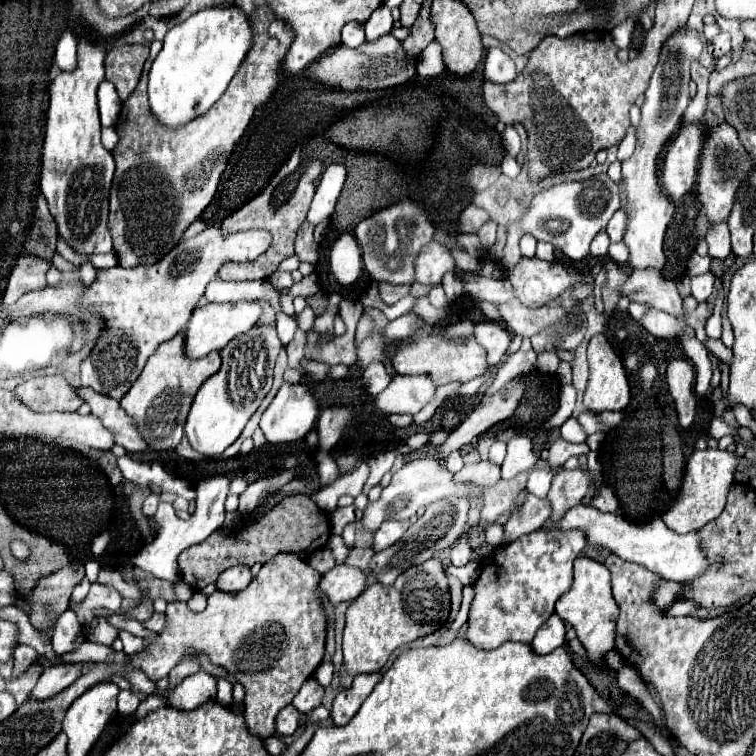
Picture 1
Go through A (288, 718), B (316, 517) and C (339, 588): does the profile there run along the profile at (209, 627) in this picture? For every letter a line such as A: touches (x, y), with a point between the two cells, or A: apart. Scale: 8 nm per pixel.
A: touches (276, 717)
B: touches (285, 551)
C: touches (318, 583)

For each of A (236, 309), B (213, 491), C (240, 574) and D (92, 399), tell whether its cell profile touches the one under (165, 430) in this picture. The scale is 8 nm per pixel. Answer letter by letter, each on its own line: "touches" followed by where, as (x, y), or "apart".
A: touches (197, 358)
B: apart
C: apart
D: touches (133, 423)

